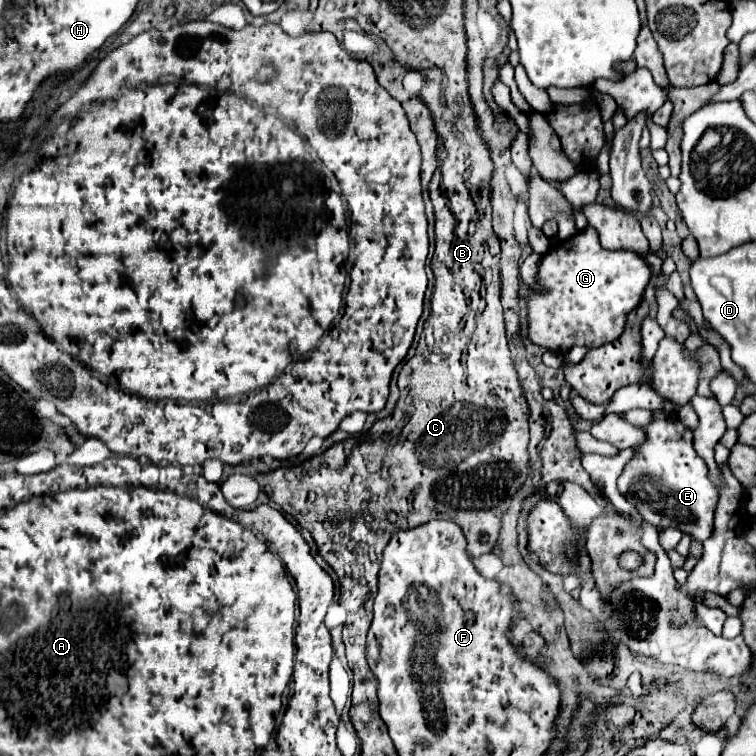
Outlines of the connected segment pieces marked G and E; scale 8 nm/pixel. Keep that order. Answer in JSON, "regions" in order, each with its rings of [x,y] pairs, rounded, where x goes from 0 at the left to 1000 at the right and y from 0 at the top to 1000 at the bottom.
{"regions":[[[[783,299],[767,304],[759,315],[738,320],[720,336],[714,347],[712,373],[725,384],[722,389],[701,389],[698,394],[698,444],[706,455],[730,466],[749,468],[757,458],[791,460],[815,450],[828,431],[831,415],[849,399],[849,389],[862,368],[857,347],[833,331],[802,331],[794,325],[791,307]]],[[[876,545],[852,566],[857,579],[849,593],[841,593],[841,606],[825,616],[817,632],[817,648],[847,675],[854,690],[881,698],[892,696],[905,706],[931,717],[942,706],[944,675],[950,667],[950,648],[937,635],[937,616],[915,593],[915,571],[899,561],[897,553]]]]}

